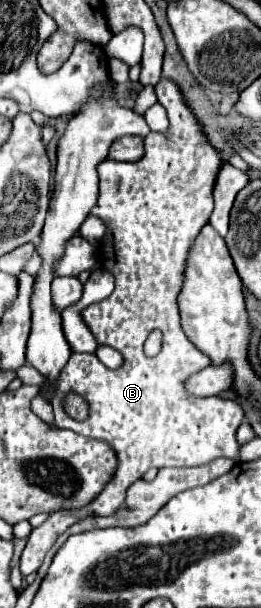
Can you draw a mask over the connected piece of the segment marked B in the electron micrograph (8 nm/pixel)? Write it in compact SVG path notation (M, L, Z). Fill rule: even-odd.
M160 80L158 86L156 86L156 96L158 96L158 102L160 102L160 104L166 108L166 112L168 112L168 120L170 120L168 132L166 132L166 134L148 134L148 136L144 138L144 156L142 156L142 160L138 160L138 162L134 162L134 164L122 164L122 162L116 162L116 160L104 160L104 162L98 164L100 196L98 196L96 206L94 206L92 212L90 212L92 216L100 218L100 220L104 222L104 226L106 226L106 234L104 234L104 238L102 238L102 242L100 242L100 246L98 246L98 254L96 254L96 256L98 256L100 266L106 268L106 270L110 270L110 272L114 274L114 278L116 278L116 288L114 288L114 292L112 292L106 300L96 302L96 304L90 304L90 306L84 308L80 314L82 314L82 320L86 322L86 326L90 328L90 332L94 334L96 342L116 348L116 350L124 356L124 364L122 364L118 370L110 370L110 368L106 368L94 354L72 354L70 360L68 360L68 364L64 366L64 374L58 378L58 396L54 396L54 400L52 400L54 416L56 416L56 428L68 428L68 430L72 430L72 432L76 432L76 434L80 434L80 436L96 438L96 440L102 440L102 442L110 444L110 448L112 448L112 450L116 452L116 456L118 456L118 468L116 468L114 478L106 484L106 488L104 488L90 504L86 504L84 508L78 508L78 510L58 510L58 512L52 512L52 514L48 516L48 520L46 520L42 526L38 526L38 528L32 530L32 534L30 534L30 538L28 538L28 544L26 544L26 548L24 548L24 552L22 552L22 558L20 558L20 572L22 572L22 576L28 576L30 572L34 572L34 570L40 568L40 564L42 564L46 552L52 548L52 544L56 542L56 538L58 538L62 532L66 532L66 528L70 528L70 526L76 524L78 520L84 520L86 516L94 516L94 514L96 514L96 516L110 516L112 512L116 512L118 506L124 504L124 494L126 494L128 486L130 486L132 482L140 480L150 468L162 468L162 466L202 466L202 464L206 464L206 462L210 462L210 460L214 460L214 458L220 458L220 456L226 456L226 458L238 462L236 430L238 430L240 422L244 420L244 410L242 410L240 404L230 402L230 400L226 400L226 398L218 398L218 396L196 398L196 396L190 396L190 394L186 392L186 380L188 380L194 372L200 372L202 368L210 366L210 358L208 358L204 352L200 352L200 350L186 338L186 334L182 332L182 328L180 328L178 304L176 304L176 296L178 296L180 284L182 284L182 272L184 272L186 252L188 252L190 244L194 242L194 238L198 236L200 228L202 228L202 226L208 222L208 218L210 218L210 212L212 212L212 188L214 188L214 180L216 180L216 176L218 176L218 168L222 166L222 160L220 160L220 154L206 142L204 134L200 132L200 126L198 126L196 118L192 116L192 112L188 110L188 106L182 102L182 94L180 94L180 90L178 90L178 86L176 86L174 82L170 82L170 80ZM156 328L162 330L162 334L164 334L164 338L162 338L162 352L160 352L156 358L148 358L148 356L144 354L142 346L144 346L146 336L148 336L152 330L156 330ZM70 392L82 396L82 398L88 402L90 414L88 414L86 420L74 420L74 418L70 418L70 416L66 414L66 410L64 410L64 398L66 398Z

